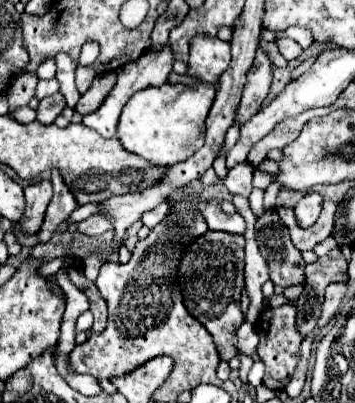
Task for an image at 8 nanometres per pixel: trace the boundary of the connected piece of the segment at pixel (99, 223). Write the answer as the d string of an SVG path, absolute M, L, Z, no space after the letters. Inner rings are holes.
M103 213L91 215L89 219L79 223L79 231L87 233L87 235L99 235L99 233L105 233L105 231L111 231L111 229L113 229L113 219L103 215Z

